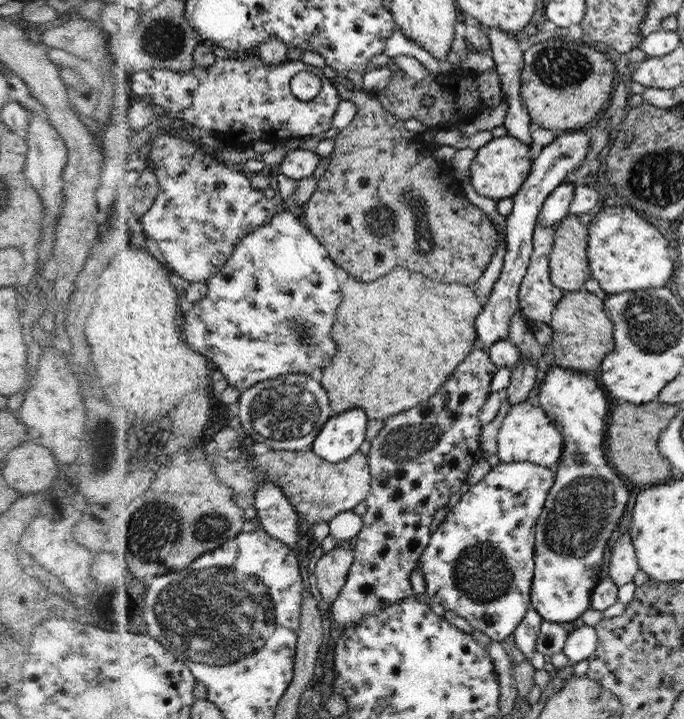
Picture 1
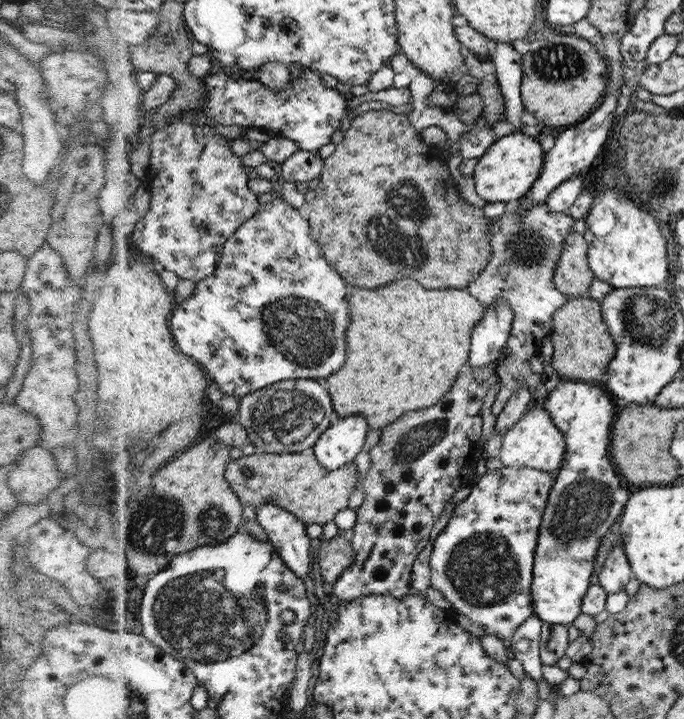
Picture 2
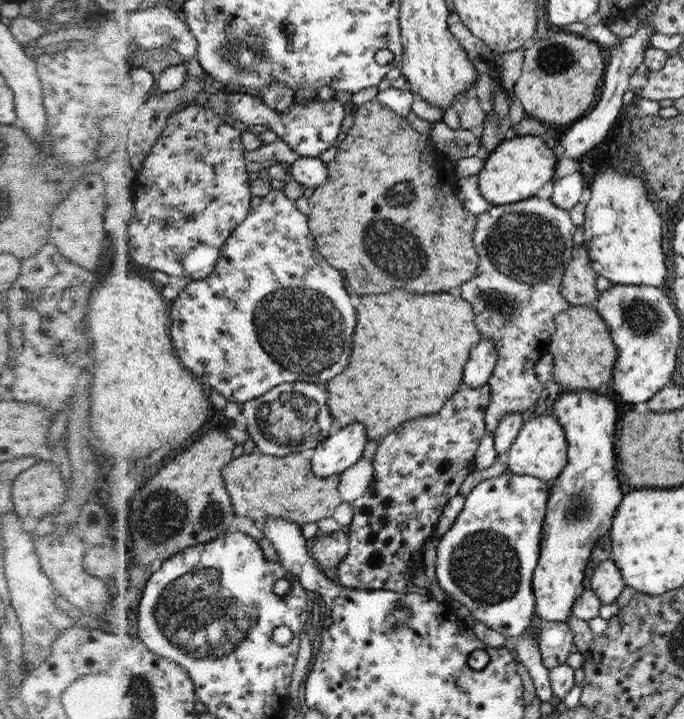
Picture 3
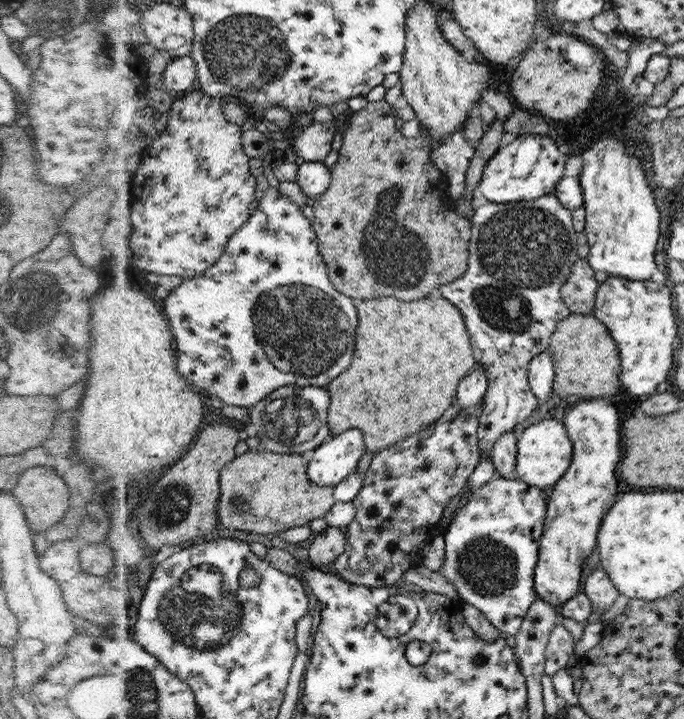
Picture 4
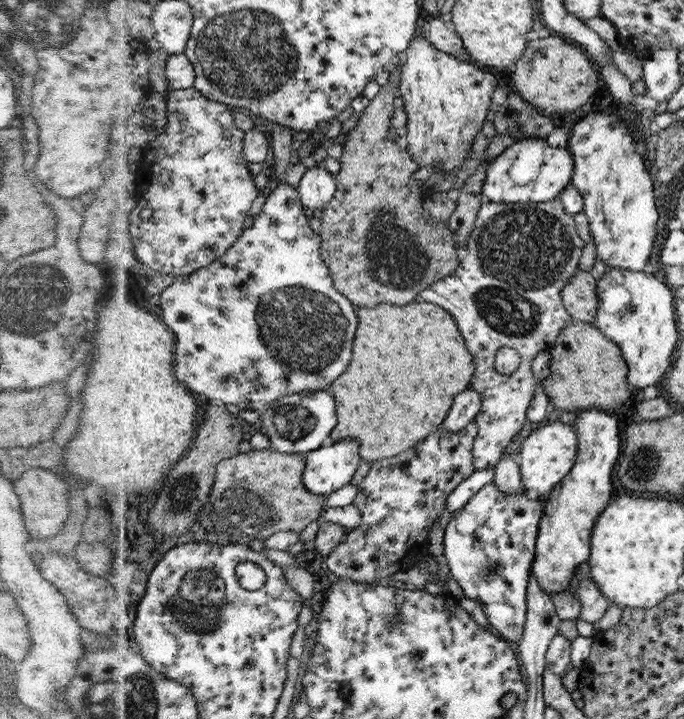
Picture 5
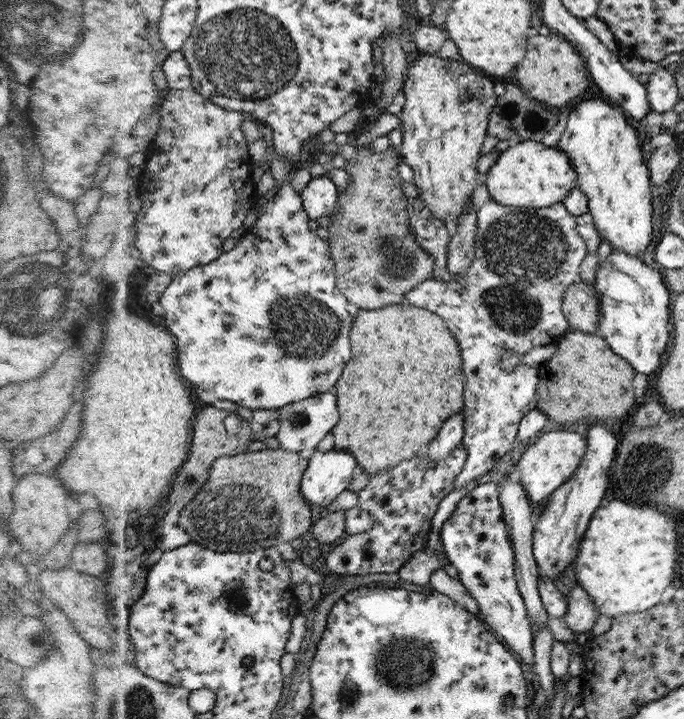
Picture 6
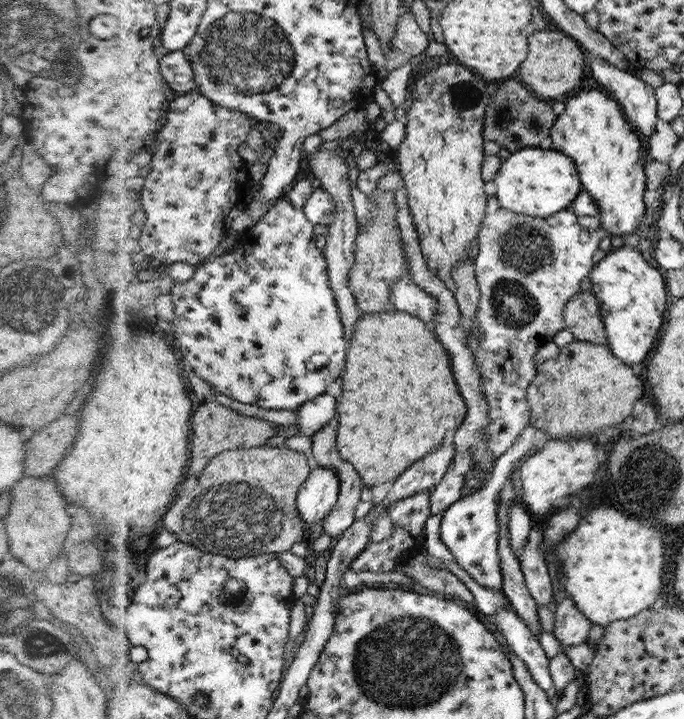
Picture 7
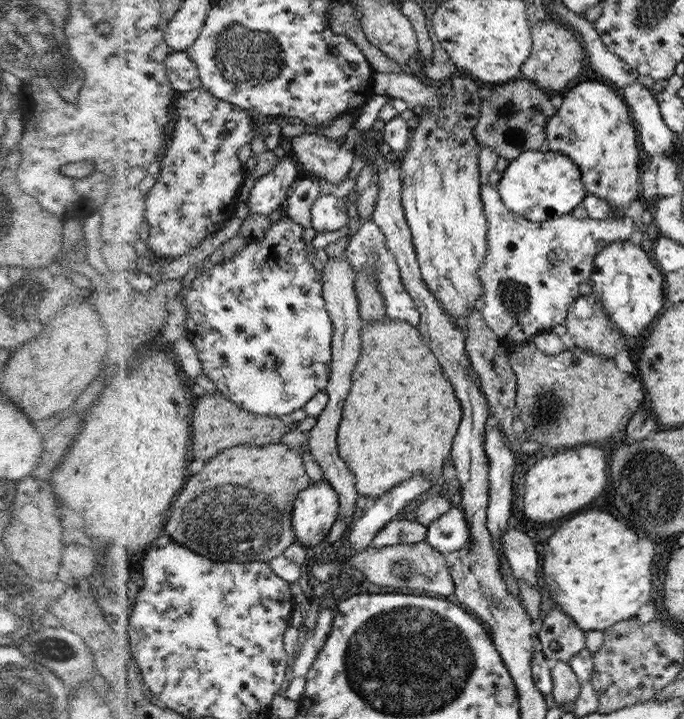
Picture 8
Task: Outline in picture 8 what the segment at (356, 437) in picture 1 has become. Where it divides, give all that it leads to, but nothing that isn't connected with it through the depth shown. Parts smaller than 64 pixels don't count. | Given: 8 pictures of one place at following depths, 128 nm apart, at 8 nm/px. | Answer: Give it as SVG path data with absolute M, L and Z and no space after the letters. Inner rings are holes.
M328 480L314 482L299 494L295 504L294 527L299 543L320 546L339 521L341 496Z

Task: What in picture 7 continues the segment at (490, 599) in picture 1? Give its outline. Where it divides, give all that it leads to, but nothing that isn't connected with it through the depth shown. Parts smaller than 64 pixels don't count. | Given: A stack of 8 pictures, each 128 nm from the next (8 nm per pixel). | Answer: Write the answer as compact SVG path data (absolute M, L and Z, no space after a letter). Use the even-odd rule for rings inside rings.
M529 424L514 443L502 456L495 459L495 466L484 487L480 487L473 495L466 495L459 501L447 507L441 514L439 526L440 540L452 553L455 561L480 586L504 595L504 572L499 554L499 517L498 508L501 489L509 479L514 463L530 450L532 438L538 434L536 426ZM507 599L507 602L507 608L501 608L496 614L486 616L486 620L501 634L502 640L510 646L512 652L527 663L527 669L535 681L544 690L551 690L554 679L550 673L550 660L530 627L519 616L519 612L512 607L510 600Z

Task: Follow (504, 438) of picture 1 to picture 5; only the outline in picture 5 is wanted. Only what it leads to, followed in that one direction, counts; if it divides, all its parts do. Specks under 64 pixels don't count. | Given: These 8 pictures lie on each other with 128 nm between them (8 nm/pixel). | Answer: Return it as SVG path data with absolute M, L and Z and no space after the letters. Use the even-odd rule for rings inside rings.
M560 422L542 425L540 430L530 434L520 450L520 474L524 490L537 490L539 499L546 500L552 489L571 472L578 460L579 437L576 432Z

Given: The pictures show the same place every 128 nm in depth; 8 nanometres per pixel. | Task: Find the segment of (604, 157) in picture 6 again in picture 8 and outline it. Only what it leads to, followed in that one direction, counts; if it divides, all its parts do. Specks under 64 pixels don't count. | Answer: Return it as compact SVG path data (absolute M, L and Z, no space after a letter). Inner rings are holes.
M584 82L564 94L559 112L548 122L550 151L567 155L583 171L589 195L608 201L618 217L628 216L632 200L640 192L640 148L630 112L610 84Z

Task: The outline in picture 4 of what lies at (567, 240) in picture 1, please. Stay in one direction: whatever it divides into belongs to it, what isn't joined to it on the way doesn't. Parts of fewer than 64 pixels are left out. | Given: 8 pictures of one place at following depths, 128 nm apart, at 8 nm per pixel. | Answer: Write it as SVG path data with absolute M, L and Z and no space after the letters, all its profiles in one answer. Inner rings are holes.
M580 259L575 261L571 276L562 286L563 301L567 303L572 313L588 314L594 308L596 288L599 288L598 280L594 278L589 262L587 259Z

